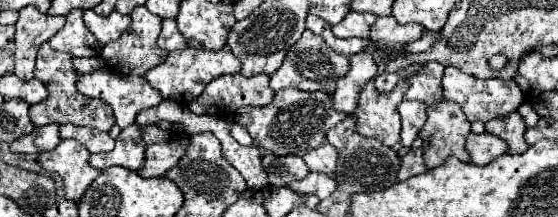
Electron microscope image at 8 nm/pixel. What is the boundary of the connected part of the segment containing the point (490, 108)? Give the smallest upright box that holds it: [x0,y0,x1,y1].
[442,67,524,123]

